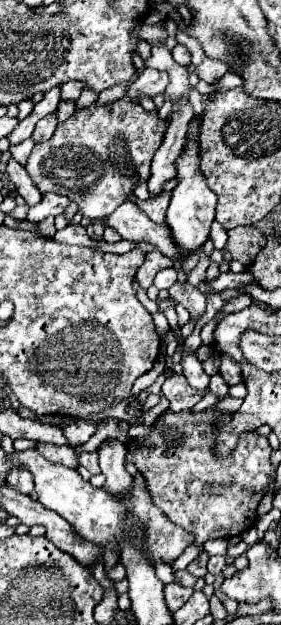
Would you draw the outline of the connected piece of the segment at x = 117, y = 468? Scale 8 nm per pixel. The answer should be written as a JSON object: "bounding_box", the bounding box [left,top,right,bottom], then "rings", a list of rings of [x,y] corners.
{"bounding_box":[98,442,134,502],"rings":[[[104,442],[98,448],[100,454],[100,470],[106,476],[106,484],[102,486],[110,496],[130,502],[130,488],[134,478],[126,472],[124,464],[126,464],[126,456],[128,456],[128,448],[122,442]]]}

